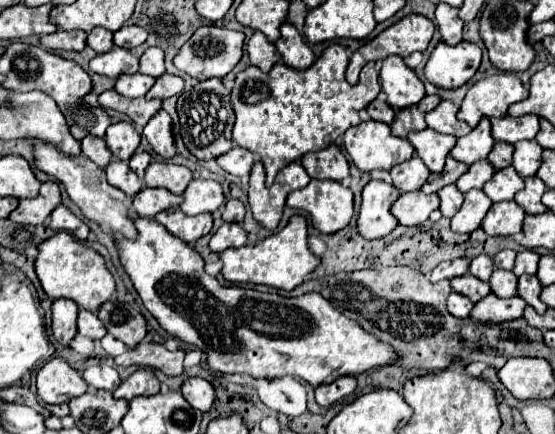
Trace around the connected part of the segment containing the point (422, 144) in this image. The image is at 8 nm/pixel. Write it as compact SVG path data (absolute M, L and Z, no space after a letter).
M433 129L411 131L411 135L407 135L407 139L415 147L415 153L423 159L423 163L427 165L427 169L431 173L443 171L445 157L449 155L449 151L455 147L455 141L457 141L453 135L435 133Z

